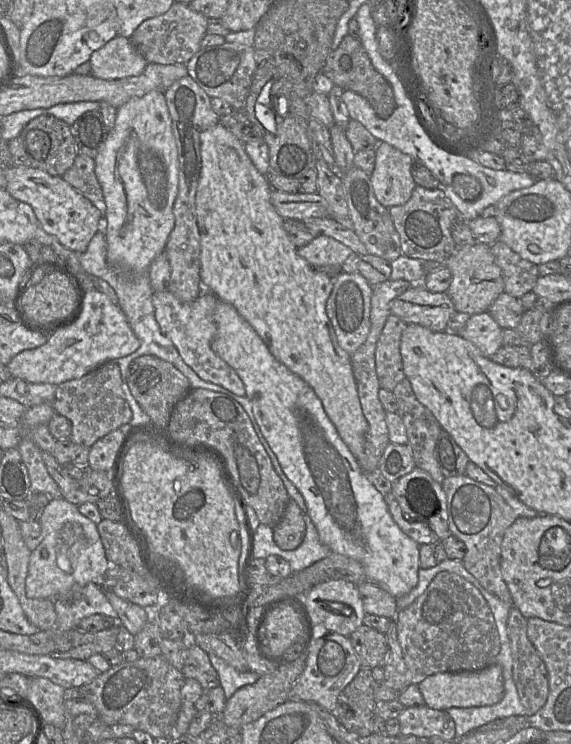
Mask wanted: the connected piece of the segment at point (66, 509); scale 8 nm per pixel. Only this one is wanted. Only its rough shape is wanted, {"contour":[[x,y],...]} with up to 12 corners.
{"contour":[[53,499],[26,596],[70,599],[109,568],[97,524]]}

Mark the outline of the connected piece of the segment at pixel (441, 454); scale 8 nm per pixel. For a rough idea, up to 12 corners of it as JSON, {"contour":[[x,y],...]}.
{"contour":[[443,428],[435,459],[445,478],[464,475],[470,459]]}

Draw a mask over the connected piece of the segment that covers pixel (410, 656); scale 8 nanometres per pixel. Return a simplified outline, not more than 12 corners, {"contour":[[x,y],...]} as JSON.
{"contour":[[441,571],[395,617],[412,684],[495,663],[480,591]]}

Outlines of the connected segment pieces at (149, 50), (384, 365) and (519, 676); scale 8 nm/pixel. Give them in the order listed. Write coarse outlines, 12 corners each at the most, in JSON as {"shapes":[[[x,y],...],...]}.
{"shapes":[[[175,1],[130,40],[150,64],[186,64],[207,17]],[[391,314],[378,339],[376,373],[393,391],[406,376],[400,342],[407,324]],[[512,606],[507,621],[513,681],[527,715],[549,694],[548,671]]]}

